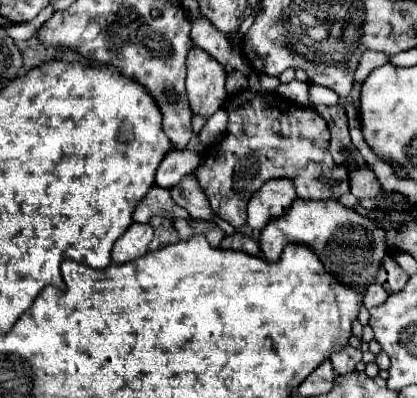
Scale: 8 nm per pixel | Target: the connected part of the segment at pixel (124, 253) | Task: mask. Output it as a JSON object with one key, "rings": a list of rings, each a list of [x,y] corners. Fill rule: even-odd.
{"rings":[[[133,222],[129,230],[115,242],[113,246],[113,262],[115,264],[125,264],[131,262],[149,250],[149,242],[153,240],[153,228],[149,224],[137,224]]]}

